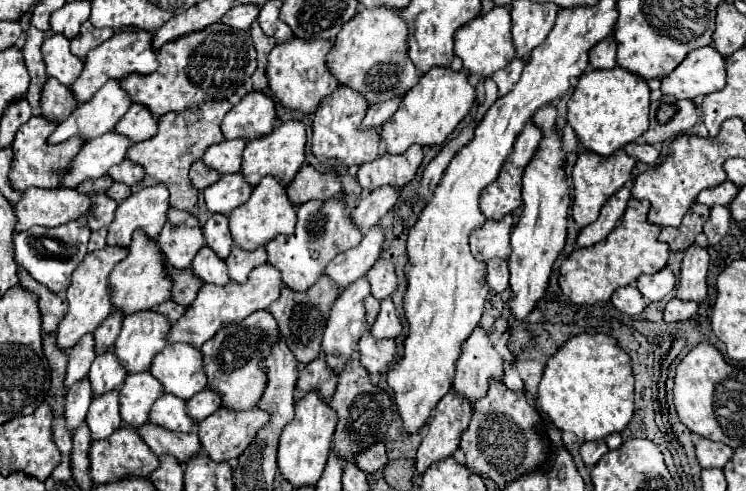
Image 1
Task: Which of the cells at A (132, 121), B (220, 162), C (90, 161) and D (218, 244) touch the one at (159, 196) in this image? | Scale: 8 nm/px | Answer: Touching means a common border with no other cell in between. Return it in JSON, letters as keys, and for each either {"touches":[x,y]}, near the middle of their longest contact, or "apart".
{"A":"apart","B":"apart","C":"apart","D":"apart"}

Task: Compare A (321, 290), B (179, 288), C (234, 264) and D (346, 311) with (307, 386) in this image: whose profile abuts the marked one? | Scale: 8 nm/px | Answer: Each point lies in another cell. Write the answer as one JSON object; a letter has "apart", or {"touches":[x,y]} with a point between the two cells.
{"A":{"touches":[312,361]},"B":"apart","C":"apart","D":{"touches":[328,365]}}

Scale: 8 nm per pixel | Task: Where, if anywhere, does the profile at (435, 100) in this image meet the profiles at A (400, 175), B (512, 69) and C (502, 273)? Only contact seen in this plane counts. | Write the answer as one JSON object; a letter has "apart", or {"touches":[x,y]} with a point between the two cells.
{"A":{"touches":[406,149]},"B":"apart","C":"apart"}

